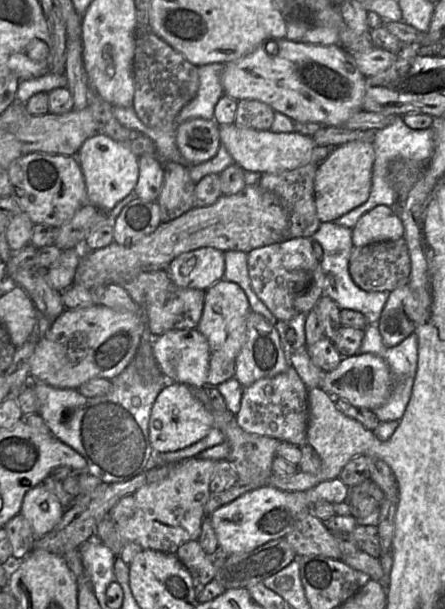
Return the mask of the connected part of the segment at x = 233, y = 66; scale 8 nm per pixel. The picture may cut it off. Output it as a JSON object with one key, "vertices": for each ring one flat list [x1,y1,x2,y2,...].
{"vertices":[[286,37,268,39,242,58,225,64,222,74,224,93,236,101,262,101,292,121,315,122,322,126,342,126,355,112,362,110,366,77,358,70,351,52,339,44,314,45,293,42]]}

